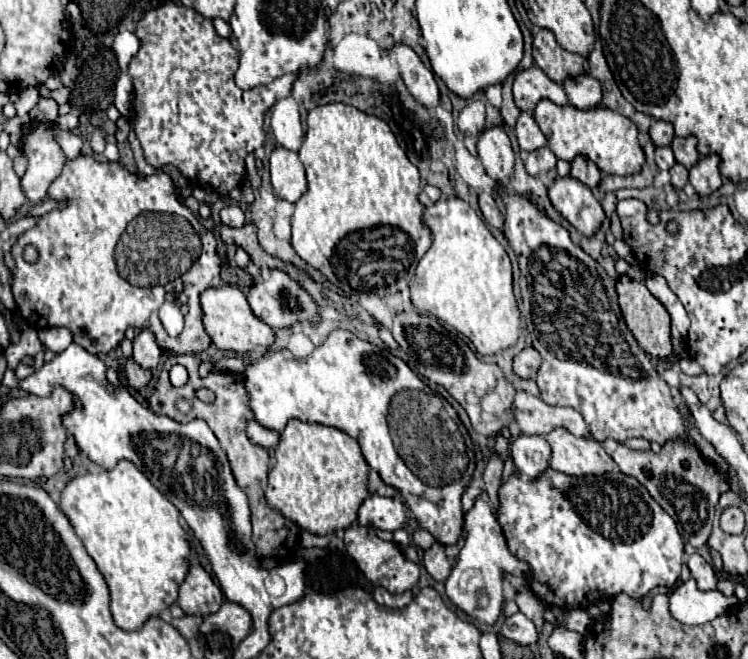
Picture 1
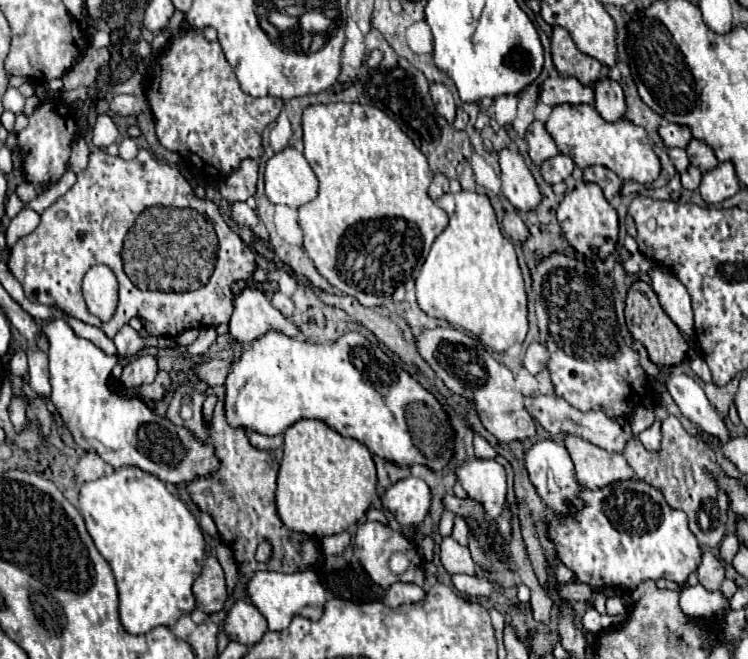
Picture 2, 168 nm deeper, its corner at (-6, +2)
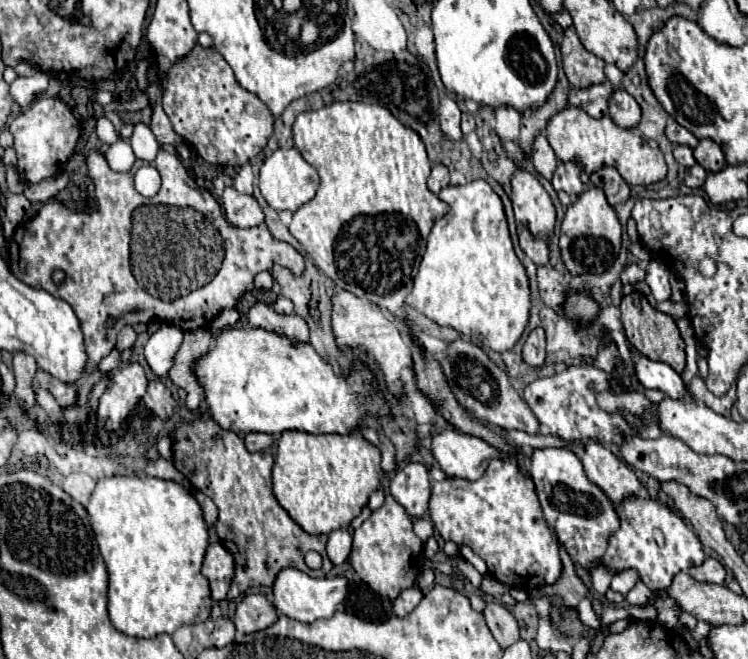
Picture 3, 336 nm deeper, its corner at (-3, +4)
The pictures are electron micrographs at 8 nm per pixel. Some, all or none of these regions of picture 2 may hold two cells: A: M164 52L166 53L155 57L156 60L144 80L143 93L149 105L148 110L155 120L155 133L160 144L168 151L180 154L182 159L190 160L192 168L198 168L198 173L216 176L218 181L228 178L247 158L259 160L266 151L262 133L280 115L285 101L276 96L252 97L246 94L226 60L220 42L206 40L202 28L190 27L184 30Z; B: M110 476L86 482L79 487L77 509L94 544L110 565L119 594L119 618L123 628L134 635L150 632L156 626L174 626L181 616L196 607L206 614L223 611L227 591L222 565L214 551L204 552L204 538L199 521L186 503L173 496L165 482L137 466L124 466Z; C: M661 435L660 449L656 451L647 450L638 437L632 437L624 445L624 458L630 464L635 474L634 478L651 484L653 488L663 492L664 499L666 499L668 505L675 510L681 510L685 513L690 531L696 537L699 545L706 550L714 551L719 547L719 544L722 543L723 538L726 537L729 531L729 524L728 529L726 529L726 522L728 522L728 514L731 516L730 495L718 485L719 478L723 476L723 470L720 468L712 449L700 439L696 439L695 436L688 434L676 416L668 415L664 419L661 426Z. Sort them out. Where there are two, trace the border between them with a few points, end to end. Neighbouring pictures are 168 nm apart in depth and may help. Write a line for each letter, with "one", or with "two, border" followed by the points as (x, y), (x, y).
A: one
B: two, border (206, 553), (201, 570), (191, 585), (191, 592), (197, 605)
C: one

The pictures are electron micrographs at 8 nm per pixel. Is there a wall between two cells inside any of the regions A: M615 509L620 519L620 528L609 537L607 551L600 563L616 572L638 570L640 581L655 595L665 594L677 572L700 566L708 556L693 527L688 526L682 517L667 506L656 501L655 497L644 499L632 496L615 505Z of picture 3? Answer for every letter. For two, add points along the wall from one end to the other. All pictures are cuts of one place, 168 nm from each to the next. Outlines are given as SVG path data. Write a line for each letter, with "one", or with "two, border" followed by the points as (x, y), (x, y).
A: one

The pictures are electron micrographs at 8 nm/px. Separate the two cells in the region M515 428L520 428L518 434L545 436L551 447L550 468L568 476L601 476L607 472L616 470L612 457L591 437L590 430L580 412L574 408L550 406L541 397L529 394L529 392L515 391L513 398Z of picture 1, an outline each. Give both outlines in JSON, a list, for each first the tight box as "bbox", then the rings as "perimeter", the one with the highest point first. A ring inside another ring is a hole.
[{"bbox":[511,391,591,438],"perimeter":[[[515,391],[511,409],[514,411],[514,426],[520,428],[518,434],[546,437],[555,428],[565,428],[574,436],[591,438],[586,421],[574,408],[550,406],[541,397]]]},{"bbox":[546,428,616,476],"perimeter":[[[555,428],[546,435],[551,447],[550,468],[568,476],[601,476],[616,470],[612,457],[593,437],[574,436],[565,428]]]}]

